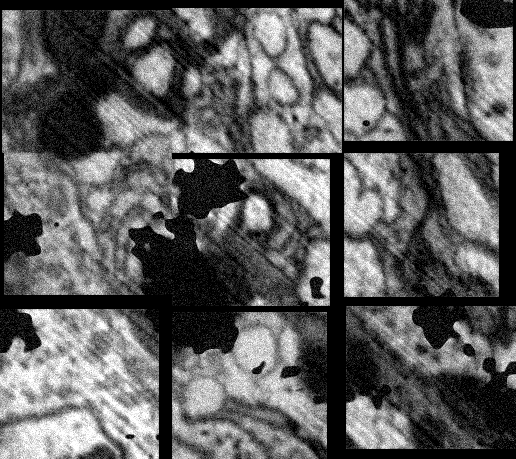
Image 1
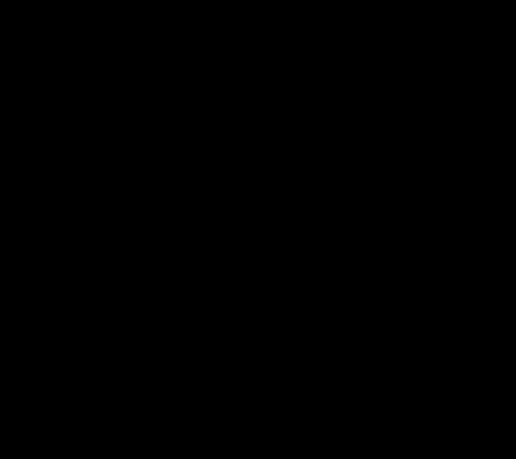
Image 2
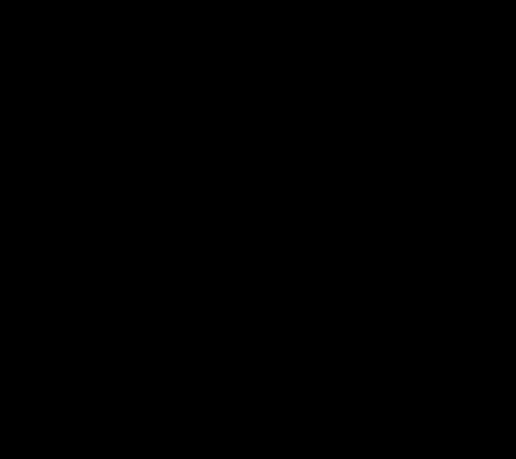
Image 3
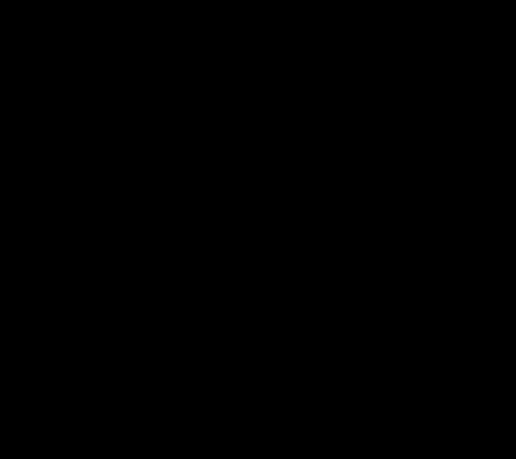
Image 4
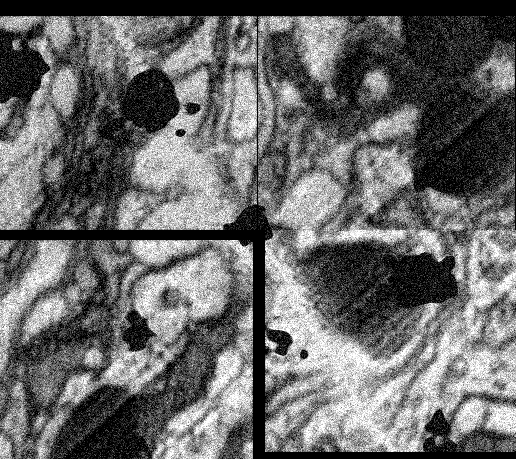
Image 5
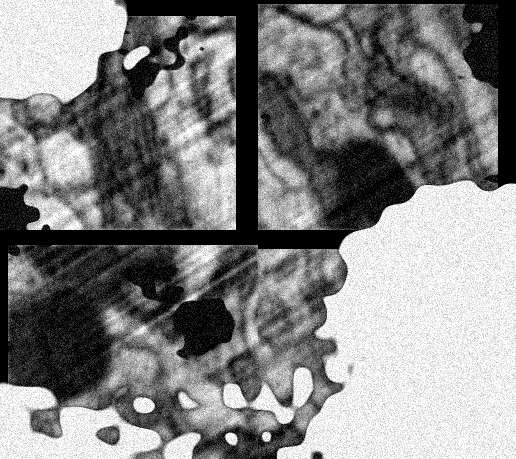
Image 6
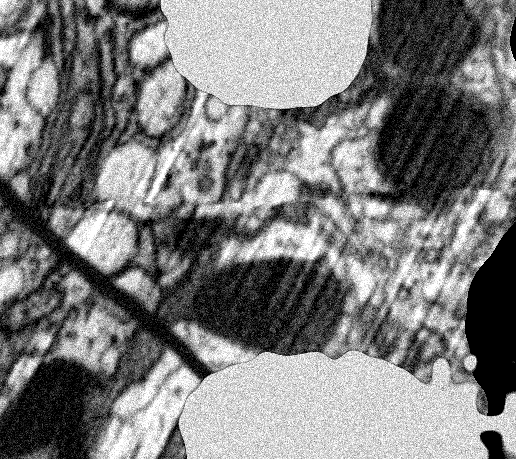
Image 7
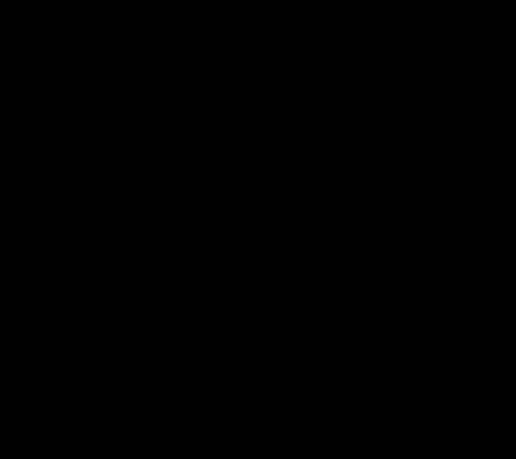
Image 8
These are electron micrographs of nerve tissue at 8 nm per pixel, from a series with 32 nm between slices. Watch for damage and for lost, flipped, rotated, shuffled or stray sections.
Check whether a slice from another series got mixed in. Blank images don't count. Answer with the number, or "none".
none

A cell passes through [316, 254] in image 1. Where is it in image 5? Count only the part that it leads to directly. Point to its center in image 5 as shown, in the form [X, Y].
[203, 281]

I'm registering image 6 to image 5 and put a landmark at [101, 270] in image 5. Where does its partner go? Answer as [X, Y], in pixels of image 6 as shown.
[375, 28]

